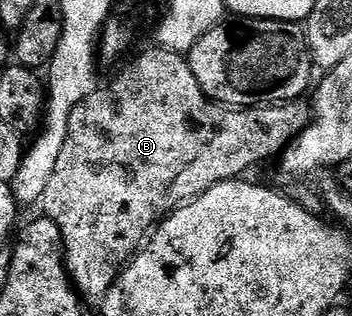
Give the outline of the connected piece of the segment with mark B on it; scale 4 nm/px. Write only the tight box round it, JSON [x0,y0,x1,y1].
[42,48,312,299]

